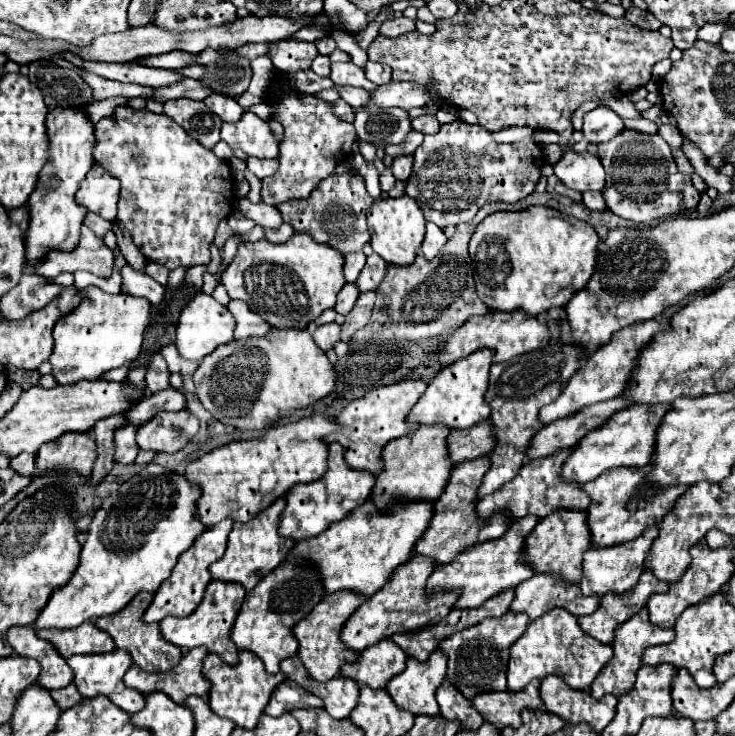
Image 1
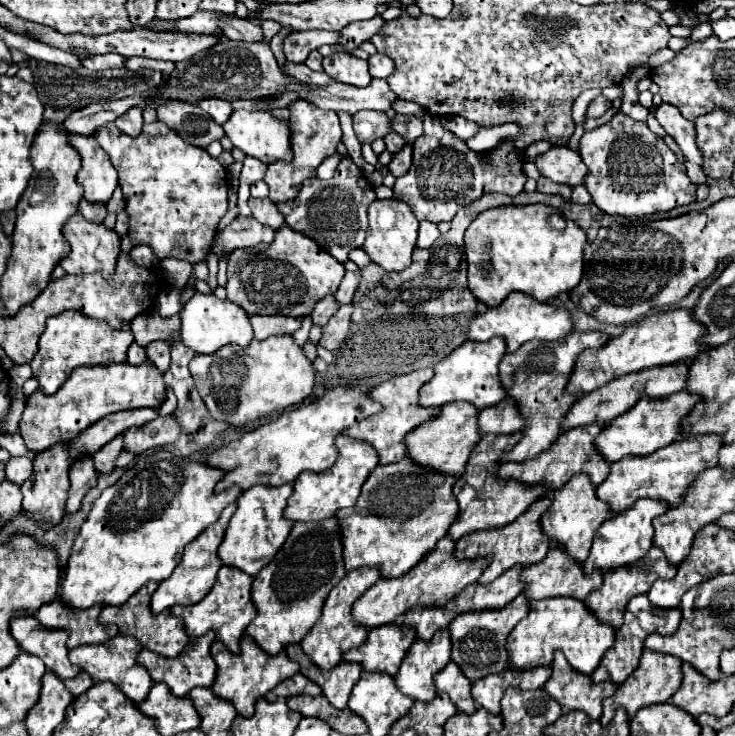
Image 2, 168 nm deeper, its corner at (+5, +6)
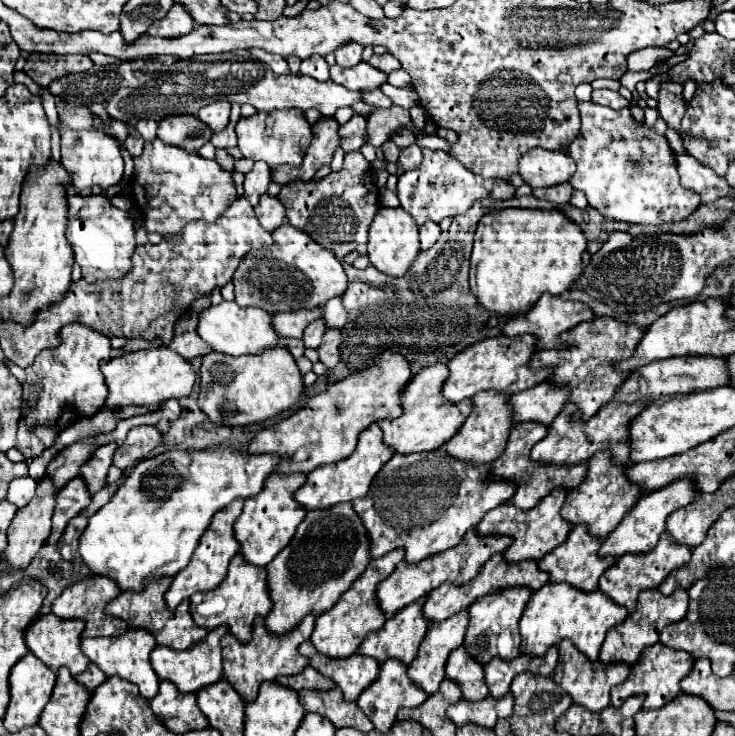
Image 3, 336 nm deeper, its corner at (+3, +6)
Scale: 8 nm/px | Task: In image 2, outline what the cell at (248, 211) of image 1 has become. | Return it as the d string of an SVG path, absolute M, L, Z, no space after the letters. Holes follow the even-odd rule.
M250 197L248 205L250 205L250 209L252 209L252 217L254 217L254 219L258 219L260 223L264 223L264 225L268 225L268 227L272 227L274 231L276 231L278 227L282 227L282 225L284 225L284 217L280 215L280 211L276 209L276 205L274 205L272 201Z

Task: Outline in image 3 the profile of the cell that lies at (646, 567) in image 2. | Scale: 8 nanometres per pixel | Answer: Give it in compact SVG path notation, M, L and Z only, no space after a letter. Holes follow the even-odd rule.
M662 533L658 545L650 551L650 553L638 553L630 557L620 557L602 577L600 577L600 591L610 597L614 603L622 605L628 609L628 613L634 611L636 607L636 599L638 593L644 589L656 589L672 571L684 567L690 561L690 549L686 549L686 545L674 545L674 541L670 541L670 537L666 537L666 533Z

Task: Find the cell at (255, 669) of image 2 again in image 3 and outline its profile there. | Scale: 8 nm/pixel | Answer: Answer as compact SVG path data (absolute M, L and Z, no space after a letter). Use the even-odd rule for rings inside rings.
M308 615L294 631L276 637L276 635L268 635L264 621L258 619L254 623L252 629L252 641L242 645L238 643L230 633L226 633L226 637L222 637L220 645L222 645L222 655L224 655L224 679L240 693L244 703L252 703L258 695L258 687L264 681L274 681L278 675L298 675L302 673L302 669L308 665L306 657L302 657L298 653L298 645L306 639L310 639L310 633L314 629L314 615Z

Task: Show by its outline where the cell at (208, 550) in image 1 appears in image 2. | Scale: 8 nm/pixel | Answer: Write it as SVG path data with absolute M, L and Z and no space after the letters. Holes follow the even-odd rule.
M234 503L228 505L222 511L216 525L210 525L204 533L200 533L200 537L196 537L196 541L192 541L192 545L188 545L188 549L184 549L184 557L182 557L180 565L174 569L172 577L168 581L162 581L160 587L156 589L156 593L152 595L152 613L162 613L164 609L170 609L176 603L192 605L208 595L208 591L212 589L212 585L216 581L216 573L222 567L222 561L218 559L218 547L222 543L224 531L226 531L228 521L234 515L234 511L236 511L236 505Z

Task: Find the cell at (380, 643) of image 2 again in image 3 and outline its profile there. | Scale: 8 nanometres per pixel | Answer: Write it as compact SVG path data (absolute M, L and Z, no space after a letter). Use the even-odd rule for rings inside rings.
M414 601L414 605L408 605L402 613L390 617L378 633L370 633L358 647L358 653L376 659L380 665L388 659L410 665L426 629L428 625L422 621L422 601Z

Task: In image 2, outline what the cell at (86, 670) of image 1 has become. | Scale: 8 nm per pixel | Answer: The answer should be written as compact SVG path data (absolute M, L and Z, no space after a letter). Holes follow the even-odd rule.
M116 635L114 639L108 639L106 643L100 645L82 645L70 651L70 661L78 667L82 667L94 681L112 681L126 697L130 697L134 703L140 703L148 697L150 687L154 685L154 681L150 679L148 671L144 669L144 665L140 665L136 661L136 655L142 651L142 645L134 641L134 637L126 637L126 635Z

